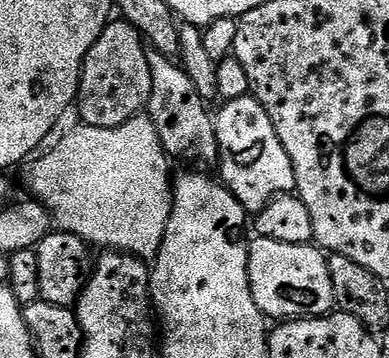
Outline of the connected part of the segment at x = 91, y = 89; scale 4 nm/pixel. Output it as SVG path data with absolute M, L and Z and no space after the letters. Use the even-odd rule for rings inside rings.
M109 21L102 36L90 48L80 73L79 121L94 128L118 128L147 107L150 96L150 64L146 43L128 22Z

